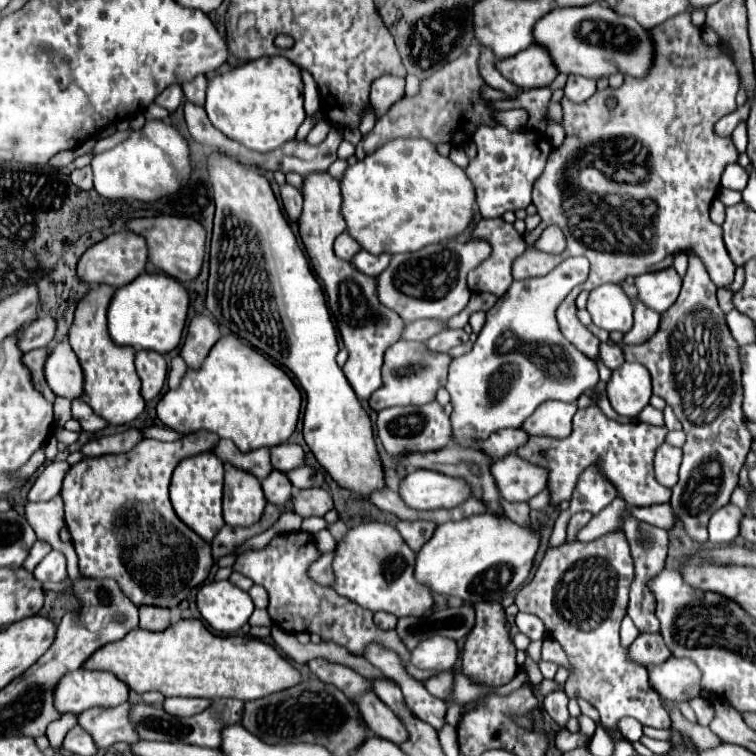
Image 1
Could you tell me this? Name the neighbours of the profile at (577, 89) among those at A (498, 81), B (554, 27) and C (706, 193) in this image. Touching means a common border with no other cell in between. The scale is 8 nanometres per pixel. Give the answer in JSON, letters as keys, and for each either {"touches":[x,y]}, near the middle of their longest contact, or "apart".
{"A":"apart","B":{"touches":[582,76]},"C":{"touches":[579,102]}}

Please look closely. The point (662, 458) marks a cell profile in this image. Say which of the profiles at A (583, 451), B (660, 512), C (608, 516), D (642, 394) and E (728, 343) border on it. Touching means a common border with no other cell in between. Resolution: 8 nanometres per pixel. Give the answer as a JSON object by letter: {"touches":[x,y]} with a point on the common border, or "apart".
{"A":{"touches":[654,471]},"B":"apart","C":"apart","D":"apart","E":{"touches":[679,467]}}

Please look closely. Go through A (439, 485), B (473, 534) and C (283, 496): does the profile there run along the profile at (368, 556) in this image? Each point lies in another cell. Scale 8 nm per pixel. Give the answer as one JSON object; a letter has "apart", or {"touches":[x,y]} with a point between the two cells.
{"A":"apart","B":{"touches":[417,579]},"C":"apart"}

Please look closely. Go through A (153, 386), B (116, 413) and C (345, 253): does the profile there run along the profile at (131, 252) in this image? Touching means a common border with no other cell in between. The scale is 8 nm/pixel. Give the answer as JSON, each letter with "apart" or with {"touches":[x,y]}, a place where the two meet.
{"A":"apart","B":{"touches":[104,284]},"C":"apart"}

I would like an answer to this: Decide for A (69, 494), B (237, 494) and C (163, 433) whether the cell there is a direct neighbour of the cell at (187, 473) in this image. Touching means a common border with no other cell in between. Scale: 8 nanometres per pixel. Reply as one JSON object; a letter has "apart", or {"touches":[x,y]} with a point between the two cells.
{"A":{"touches":[171,502]},"B":{"touches":[222,495]},"C":"apart"}

